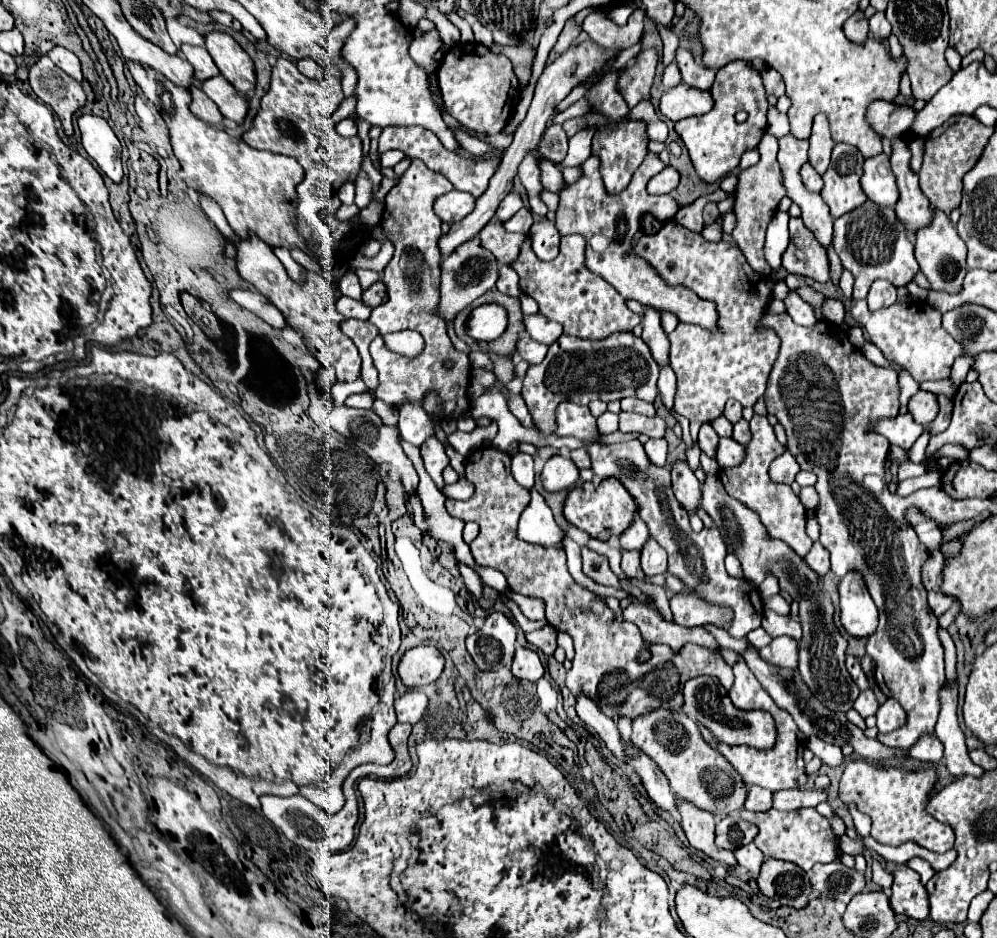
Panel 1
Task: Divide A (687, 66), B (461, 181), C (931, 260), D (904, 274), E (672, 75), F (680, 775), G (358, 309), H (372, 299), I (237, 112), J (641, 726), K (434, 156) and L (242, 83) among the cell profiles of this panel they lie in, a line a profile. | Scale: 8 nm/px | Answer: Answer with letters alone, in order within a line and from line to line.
A
B K
C
D
E
F J
G
H
I
L

